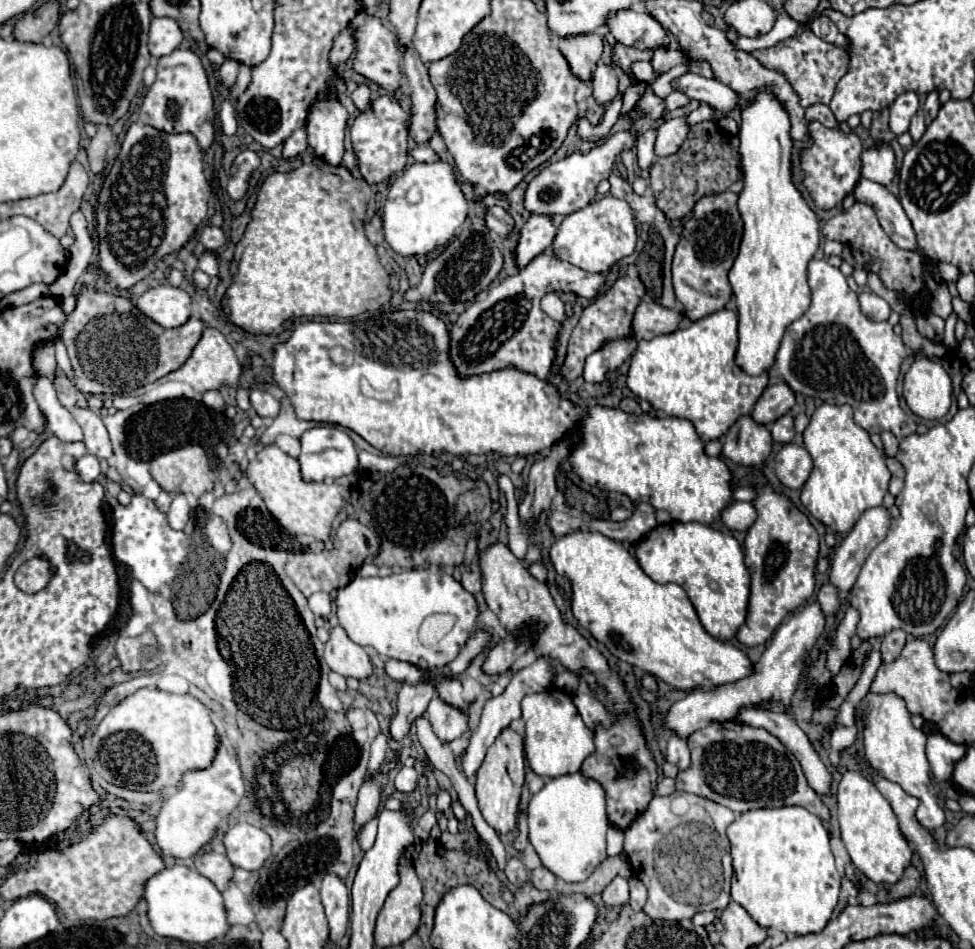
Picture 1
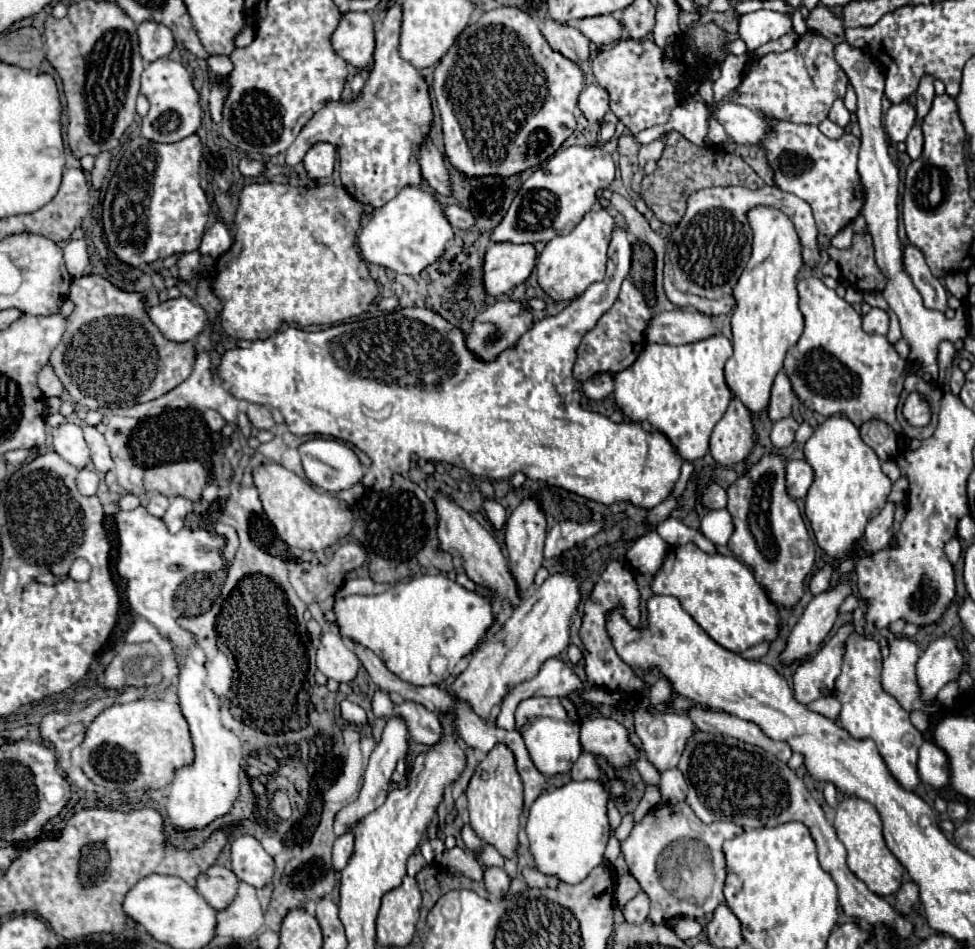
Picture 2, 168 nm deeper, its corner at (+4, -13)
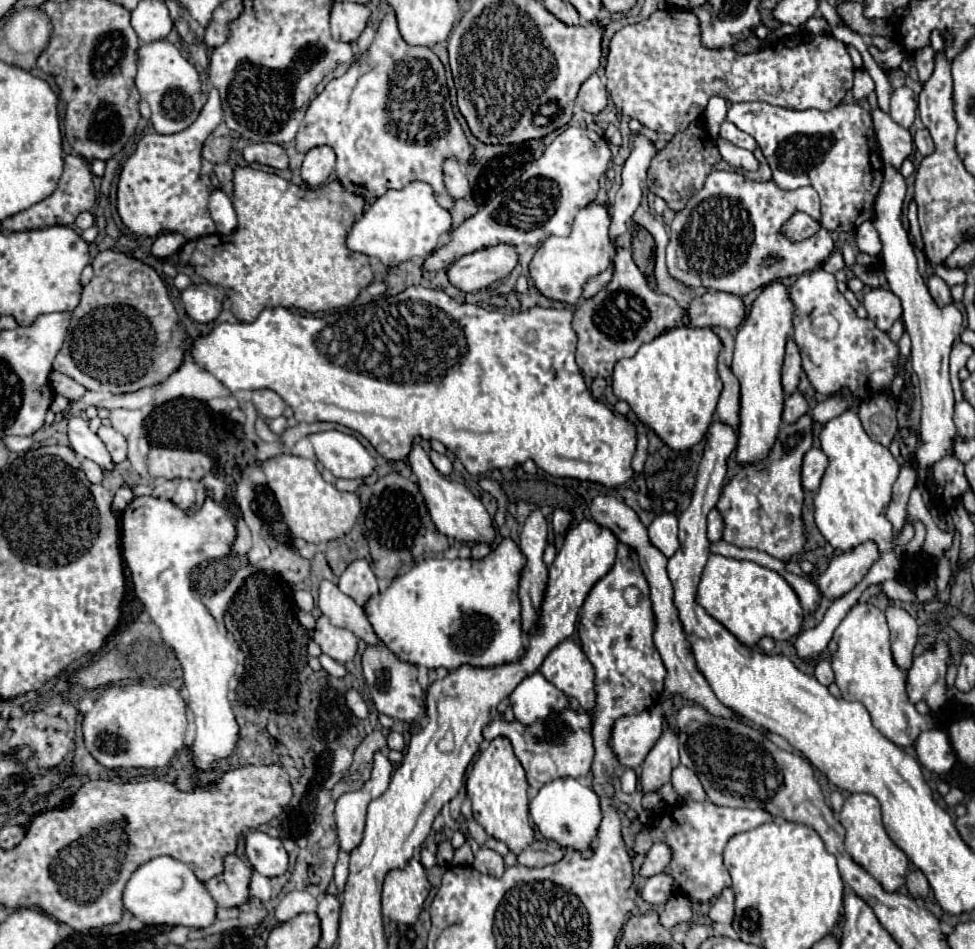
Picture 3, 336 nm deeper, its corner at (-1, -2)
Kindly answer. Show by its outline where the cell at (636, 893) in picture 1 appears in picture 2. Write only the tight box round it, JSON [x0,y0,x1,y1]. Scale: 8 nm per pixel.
[622,893,650,925]

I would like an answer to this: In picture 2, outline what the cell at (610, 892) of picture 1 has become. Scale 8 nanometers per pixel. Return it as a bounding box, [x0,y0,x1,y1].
[614,873,640,911]

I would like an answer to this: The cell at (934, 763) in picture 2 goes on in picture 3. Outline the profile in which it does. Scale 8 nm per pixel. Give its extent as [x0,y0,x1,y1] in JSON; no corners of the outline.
[915,728,957,774]

